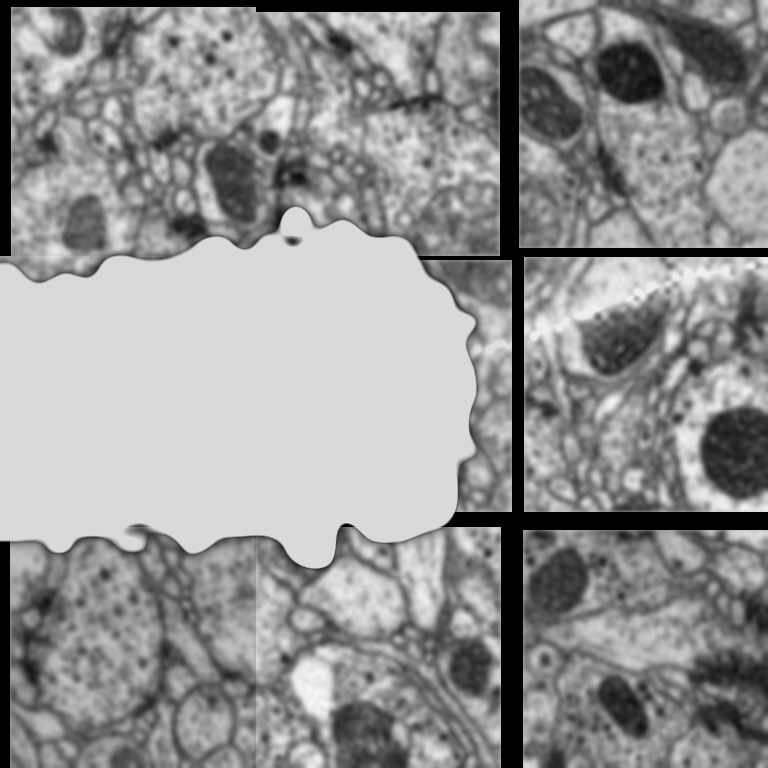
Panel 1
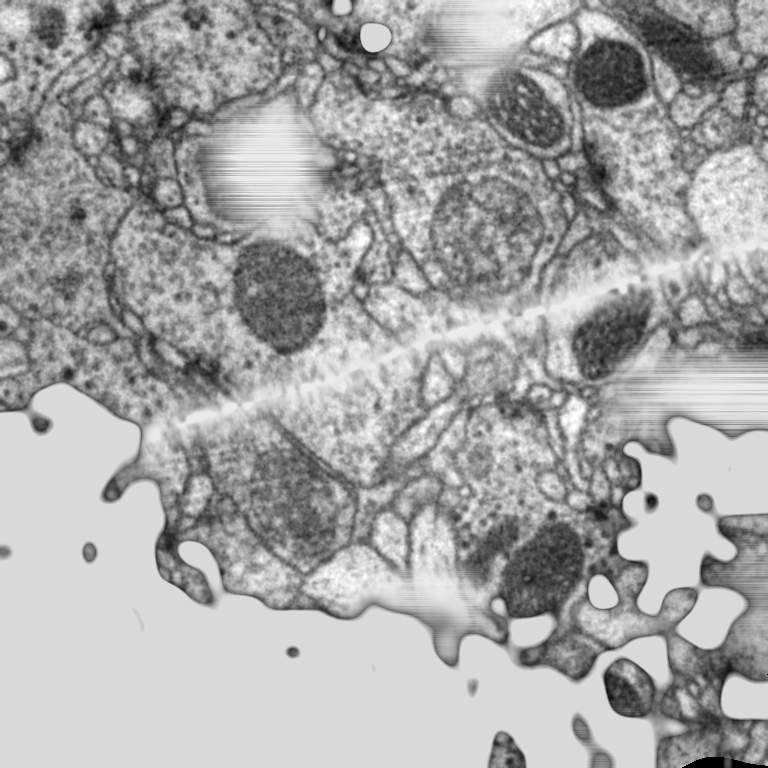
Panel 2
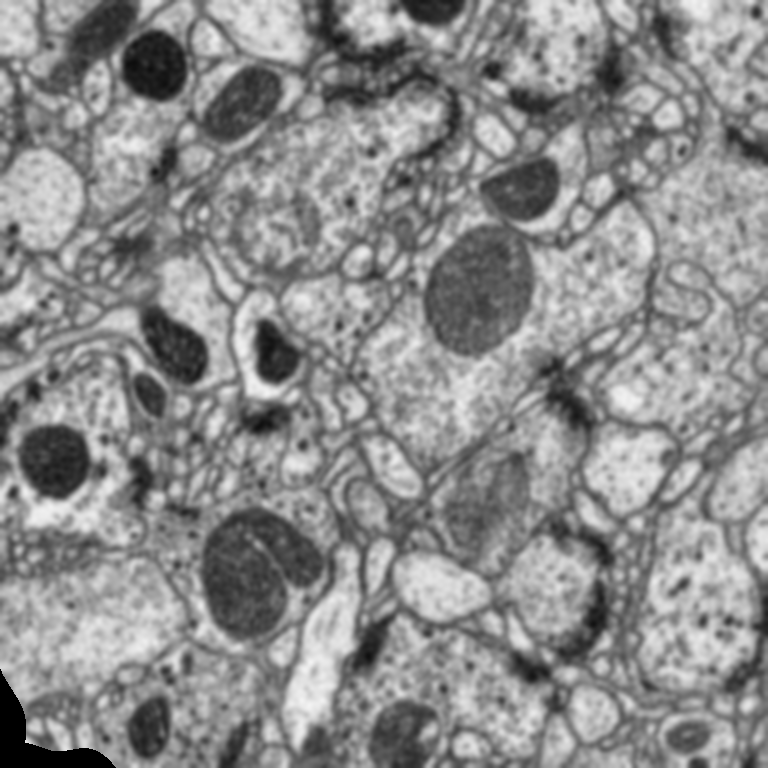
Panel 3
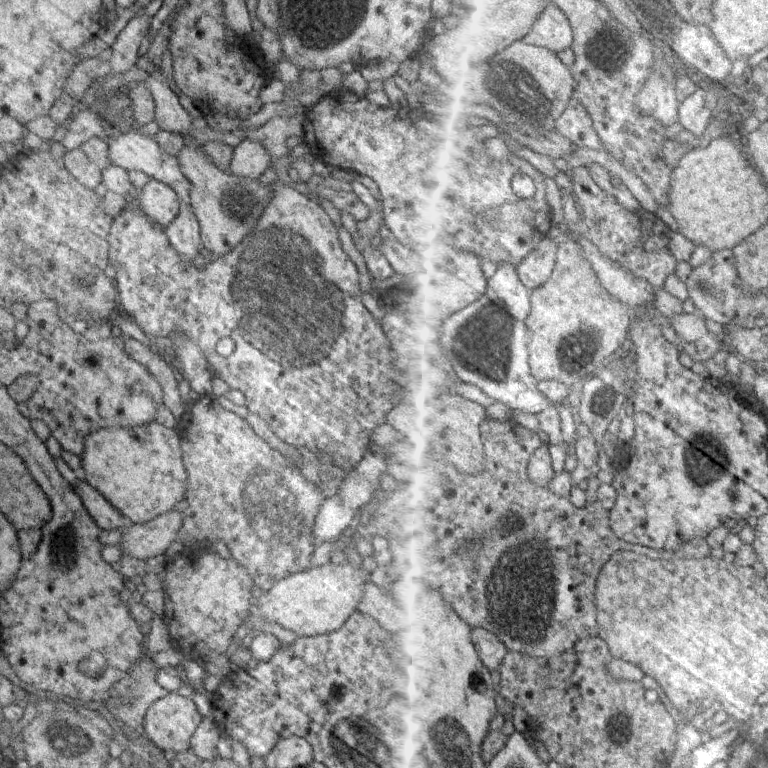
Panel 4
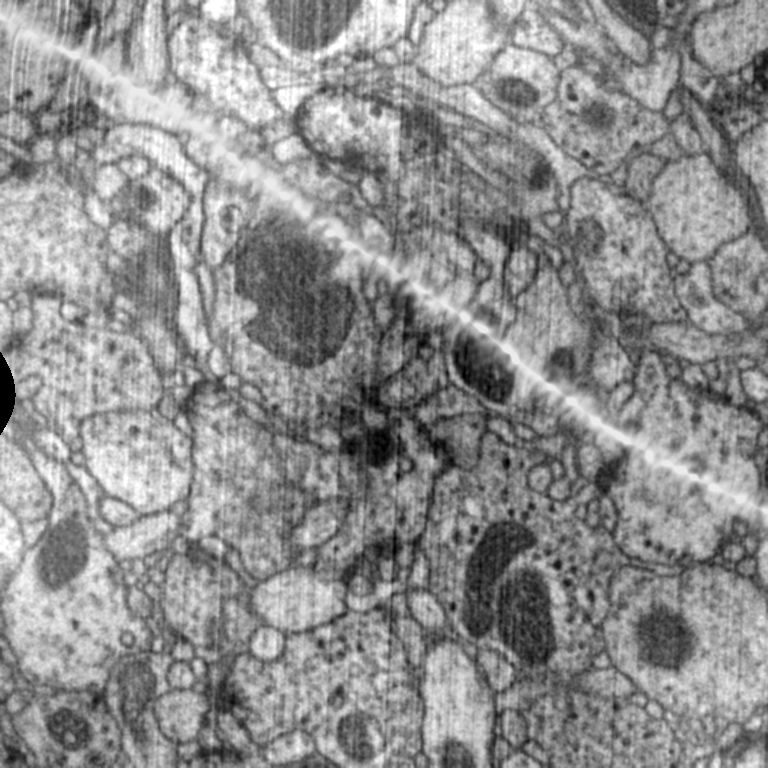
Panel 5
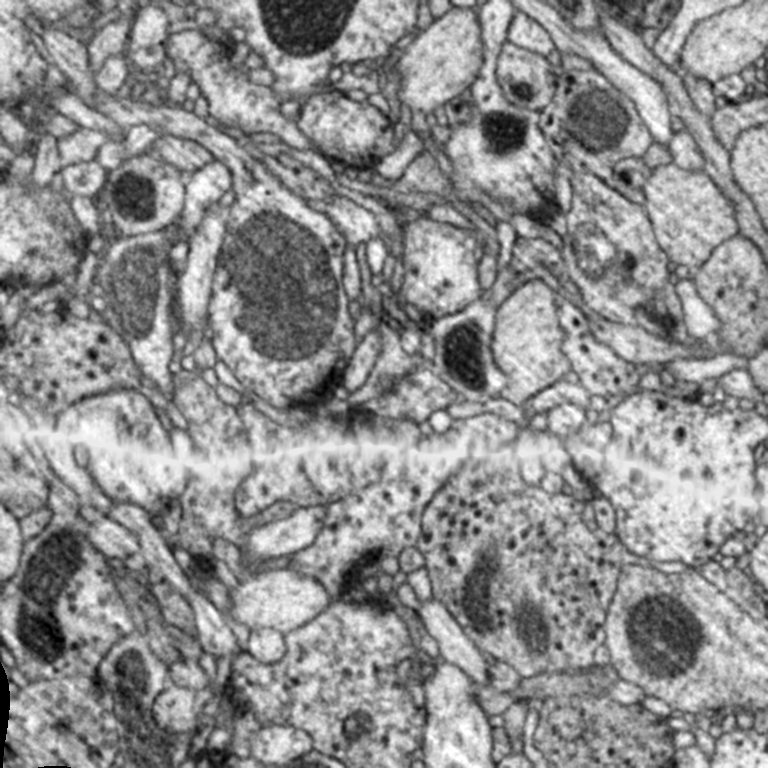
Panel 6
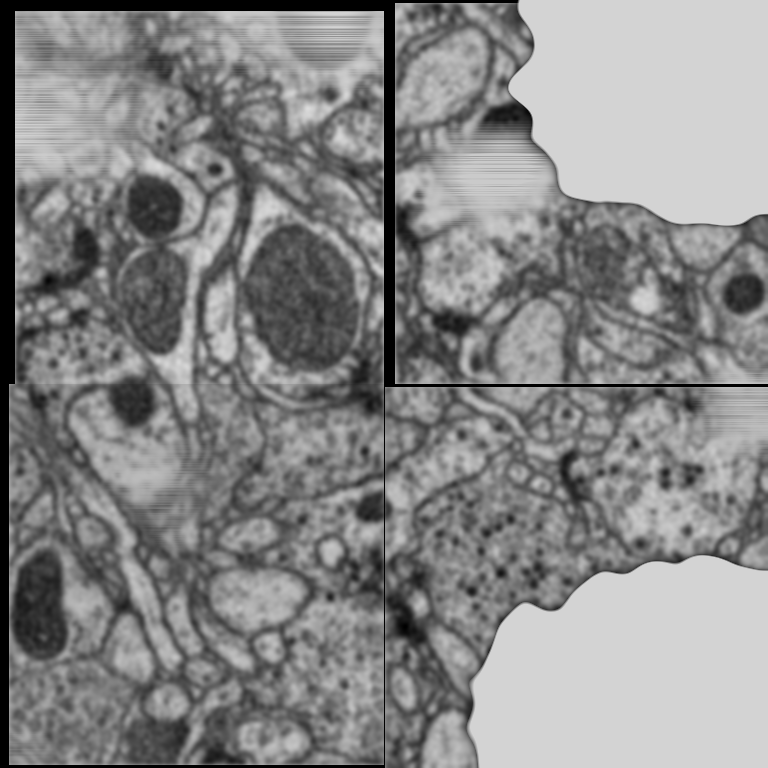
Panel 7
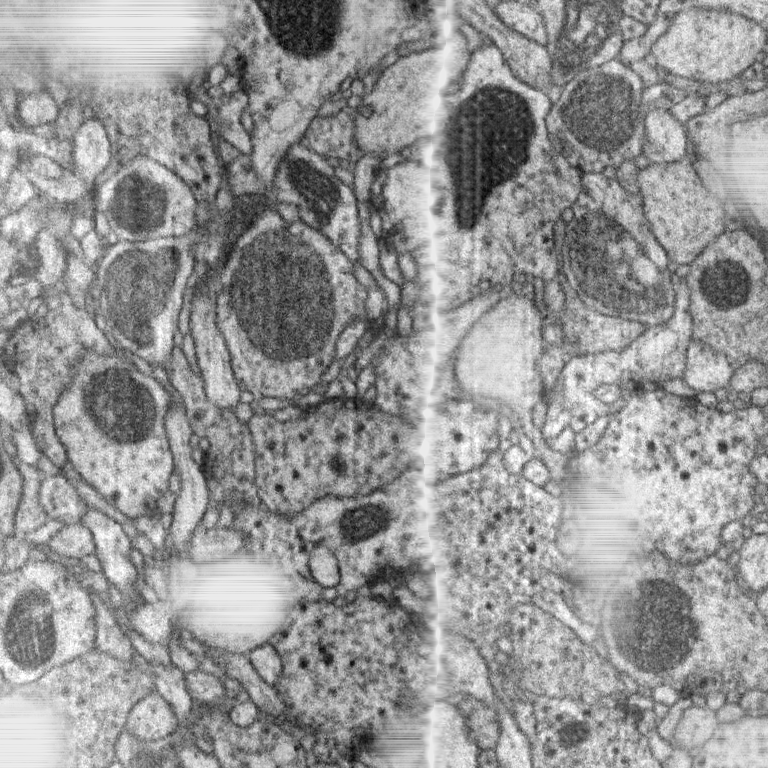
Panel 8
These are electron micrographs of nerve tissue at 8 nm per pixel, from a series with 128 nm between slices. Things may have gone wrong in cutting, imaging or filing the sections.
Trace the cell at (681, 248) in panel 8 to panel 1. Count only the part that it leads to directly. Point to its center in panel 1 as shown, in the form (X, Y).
(753, 184)

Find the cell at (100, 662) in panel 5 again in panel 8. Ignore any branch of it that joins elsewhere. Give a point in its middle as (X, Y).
(40, 618)

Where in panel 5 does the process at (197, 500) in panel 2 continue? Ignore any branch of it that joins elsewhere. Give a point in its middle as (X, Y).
(156, 532)

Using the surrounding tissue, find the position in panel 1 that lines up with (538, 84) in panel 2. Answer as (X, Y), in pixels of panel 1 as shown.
(545, 75)

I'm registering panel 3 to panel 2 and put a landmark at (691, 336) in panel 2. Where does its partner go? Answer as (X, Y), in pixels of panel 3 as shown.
(85, 339)

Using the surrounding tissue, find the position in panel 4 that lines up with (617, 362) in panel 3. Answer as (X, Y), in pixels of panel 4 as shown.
(149, 371)

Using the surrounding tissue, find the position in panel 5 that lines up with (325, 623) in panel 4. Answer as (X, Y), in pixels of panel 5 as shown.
(332, 618)

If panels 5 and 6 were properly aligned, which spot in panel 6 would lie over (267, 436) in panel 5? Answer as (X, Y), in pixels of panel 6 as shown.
(253, 433)

